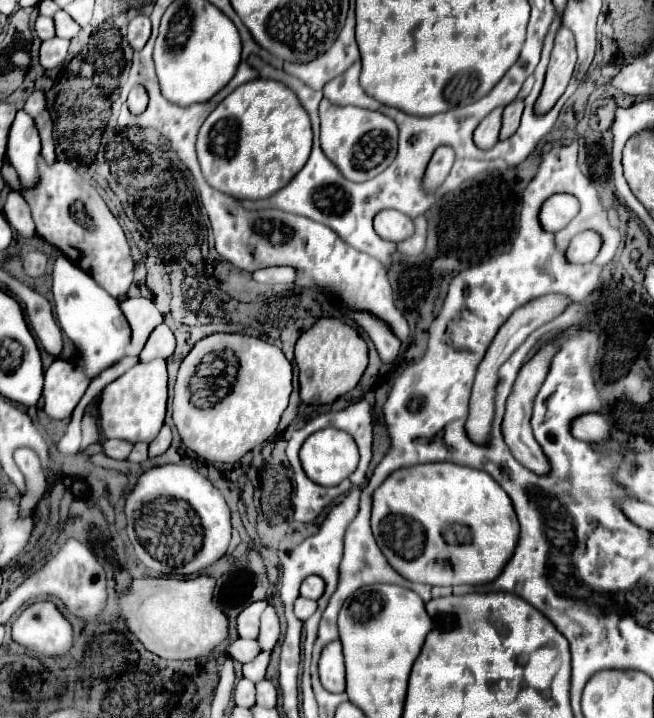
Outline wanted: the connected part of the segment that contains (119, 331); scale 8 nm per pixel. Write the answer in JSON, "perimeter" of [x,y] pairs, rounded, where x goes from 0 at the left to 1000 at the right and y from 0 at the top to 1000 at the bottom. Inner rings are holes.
{"perimeter":[[[90,355],[81,366],[81,414],[84,436],[96,464],[115,478],[130,500],[130,519],[145,528],[154,517],[188,500],[188,486],[197,481],[200,461],[194,444],[185,439],[182,419],[164,411],[145,389],[112,369],[99,355]]]}

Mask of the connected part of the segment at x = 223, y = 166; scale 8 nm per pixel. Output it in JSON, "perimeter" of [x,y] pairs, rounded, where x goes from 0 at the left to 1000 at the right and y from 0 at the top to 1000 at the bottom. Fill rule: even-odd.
{"perimeter":[[[387,110],[347,132],[310,169],[301,219],[320,258],[359,277],[408,277],[460,238],[476,213],[476,171],[454,132],[417,110]]]}

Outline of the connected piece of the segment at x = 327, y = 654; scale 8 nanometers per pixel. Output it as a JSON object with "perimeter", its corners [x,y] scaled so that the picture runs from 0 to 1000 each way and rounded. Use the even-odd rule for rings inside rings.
{"perimeter":[[[518,893],[500,896],[488,915],[488,946],[491,954],[506,965],[528,962],[528,921]]]}

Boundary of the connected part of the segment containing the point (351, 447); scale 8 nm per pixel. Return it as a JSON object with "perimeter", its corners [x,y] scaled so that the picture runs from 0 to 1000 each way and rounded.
{"perimeter":[[[500,595],[500,597],[491,597],[472,606],[472,611],[466,611],[457,628],[457,639],[460,639],[463,656],[469,659],[476,670],[485,670],[488,675],[518,675],[524,667],[531,667],[546,653],[549,628],[537,606],[531,606],[521,597]]]}

